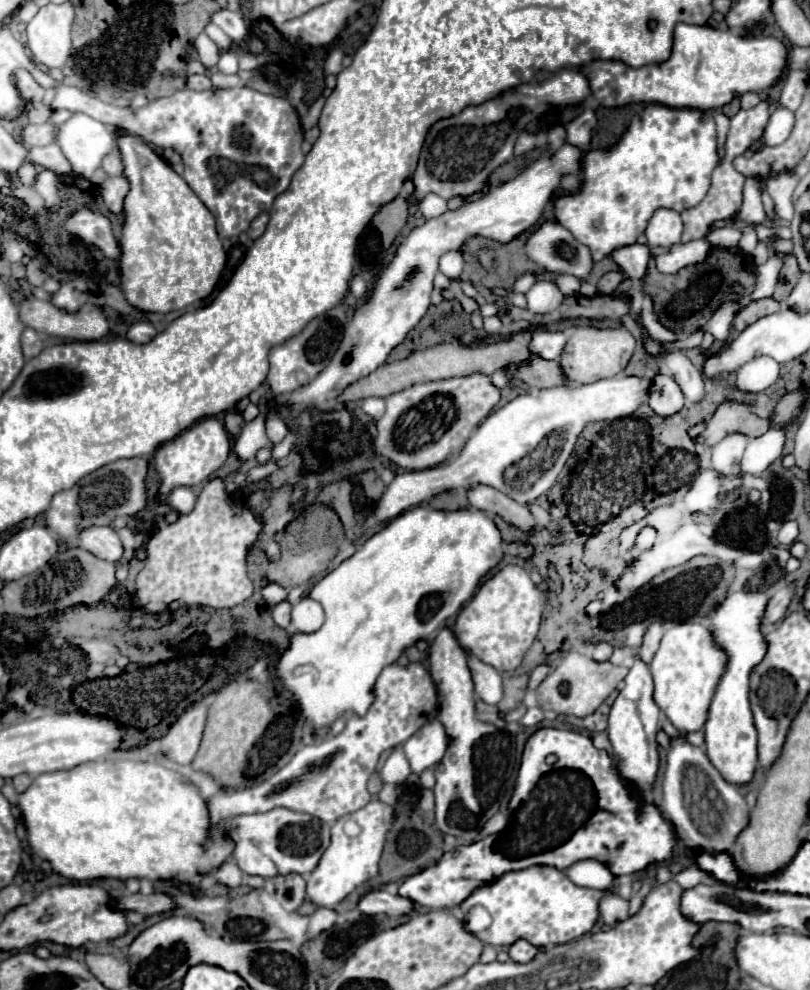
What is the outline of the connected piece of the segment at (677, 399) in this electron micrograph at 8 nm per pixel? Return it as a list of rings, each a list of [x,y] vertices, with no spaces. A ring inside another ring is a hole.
[[[657,374],[655,386],[649,394],[649,406],[653,408],[653,412],[661,418],[673,416],[683,408],[683,400],[683,392],[675,384],[675,380],[671,380],[671,376]]]

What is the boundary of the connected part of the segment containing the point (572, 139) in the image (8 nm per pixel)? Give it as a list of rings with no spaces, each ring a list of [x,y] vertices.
[[[585,108],[575,120],[569,122],[567,126],[567,142],[579,148],[587,148],[591,144],[591,134],[593,128],[597,124],[595,118],[595,110],[593,108]]]

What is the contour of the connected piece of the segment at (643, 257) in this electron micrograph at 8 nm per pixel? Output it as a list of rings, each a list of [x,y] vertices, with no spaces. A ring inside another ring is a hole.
[[[631,244],[627,248],[617,248],[615,252],[611,252],[609,258],[619,264],[629,278],[643,280],[647,272],[647,262],[651,258],[651,248],[647,244]]]

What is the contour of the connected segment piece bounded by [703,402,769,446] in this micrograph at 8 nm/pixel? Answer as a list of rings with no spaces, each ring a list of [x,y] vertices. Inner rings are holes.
[[[725,402],[717,408],[711,422],[707,424],[703,432],[703,440],[707,446],[715,446],[729,434],[745,434],[745,436],[761,436],[767,432],[769,420],[763,420],[755,414],[751,414],[749,404],[735,404]]]

